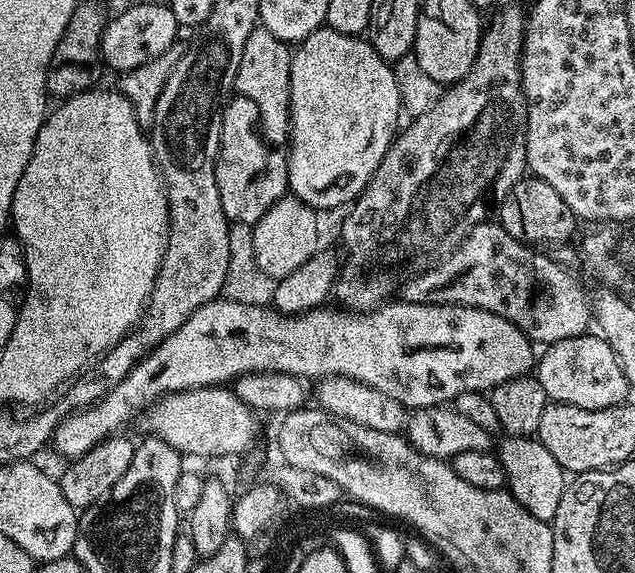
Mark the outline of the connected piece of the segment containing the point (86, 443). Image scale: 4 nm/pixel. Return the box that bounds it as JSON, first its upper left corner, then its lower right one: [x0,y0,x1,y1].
[52,296,535,460]

